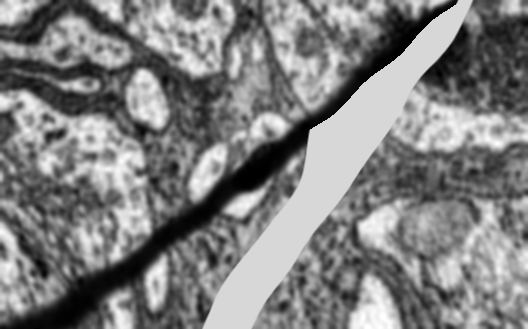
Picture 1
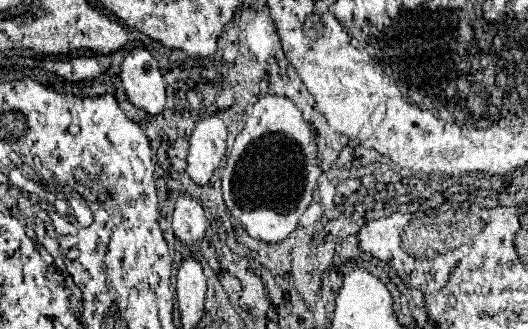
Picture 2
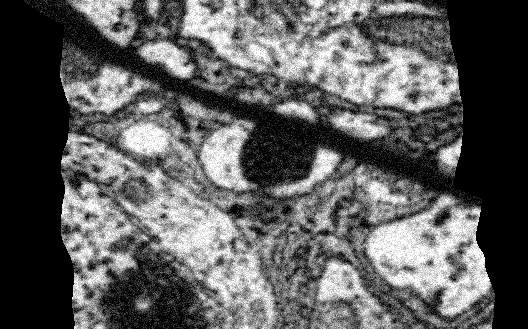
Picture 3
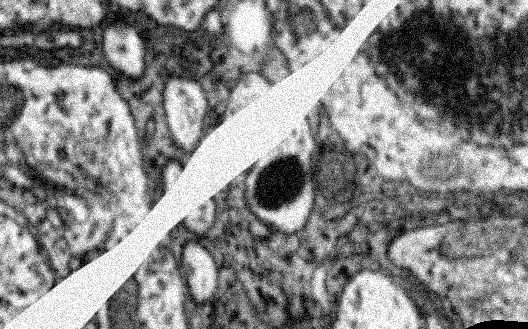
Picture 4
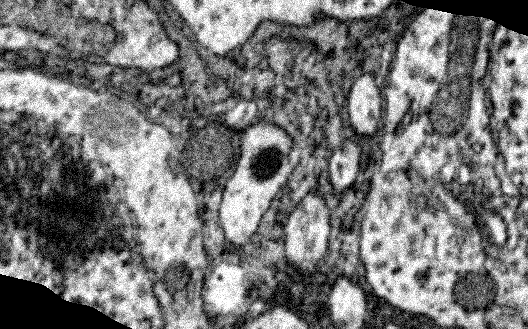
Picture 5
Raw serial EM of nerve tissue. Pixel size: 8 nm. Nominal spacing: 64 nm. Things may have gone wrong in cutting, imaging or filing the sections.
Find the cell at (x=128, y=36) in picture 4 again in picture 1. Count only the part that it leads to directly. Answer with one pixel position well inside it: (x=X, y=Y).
(x=147, y=102)

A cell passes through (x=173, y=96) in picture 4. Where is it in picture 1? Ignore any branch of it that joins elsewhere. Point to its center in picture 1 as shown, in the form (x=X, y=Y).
(x=213, y=163)

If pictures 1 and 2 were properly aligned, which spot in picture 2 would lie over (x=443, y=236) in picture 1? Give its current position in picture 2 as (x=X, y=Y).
(x=437, y=244)

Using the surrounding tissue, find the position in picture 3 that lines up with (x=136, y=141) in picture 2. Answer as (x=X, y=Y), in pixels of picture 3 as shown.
(x=234, y=50)

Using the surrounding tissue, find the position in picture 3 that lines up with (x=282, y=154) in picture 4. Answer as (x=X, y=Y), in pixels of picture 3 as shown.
(x=246, y=147)

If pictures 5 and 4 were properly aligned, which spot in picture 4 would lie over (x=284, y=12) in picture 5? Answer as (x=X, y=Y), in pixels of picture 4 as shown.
(x=312, y=328)

